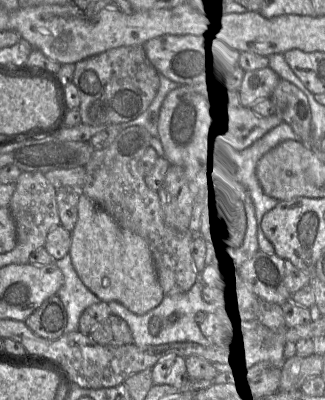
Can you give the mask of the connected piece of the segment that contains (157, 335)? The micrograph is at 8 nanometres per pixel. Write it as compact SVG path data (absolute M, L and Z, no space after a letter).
M198 279L189 291L171 296L165 295L157 307L144 315L134 314L117 301L110 301L107 305L111 314L122 318L128 324L133 335L133 344L136 346L144 347L176 342L192 342L209 349L208 340L201 333L195 320L199 311L206 313L206 311L211 310L210 305L202 298L201 291L203 287L204 282Z

